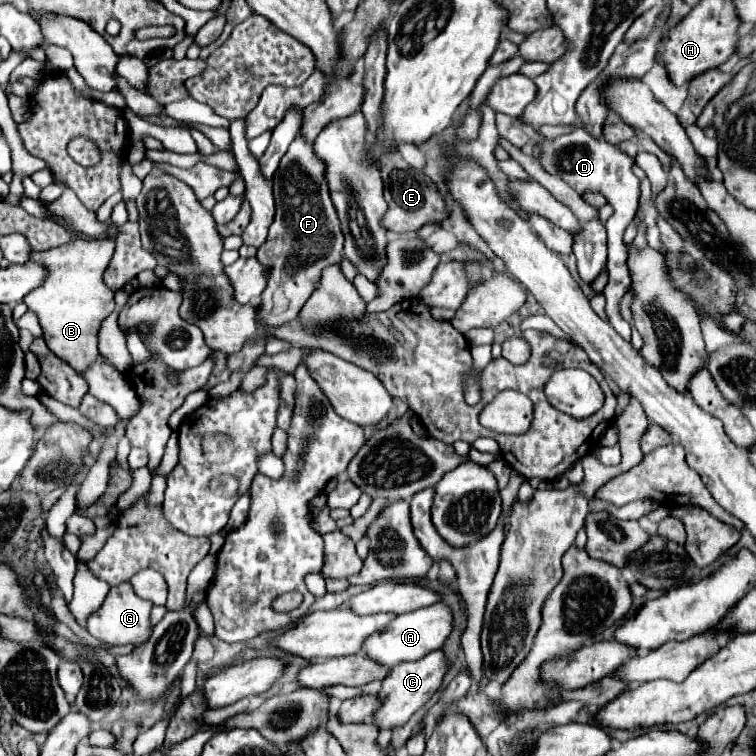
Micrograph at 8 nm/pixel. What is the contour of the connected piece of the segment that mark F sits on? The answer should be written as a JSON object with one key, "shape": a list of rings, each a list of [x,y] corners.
{"shape":[[[298,134],[290,144],[288,152],[282,156],[278,172],[274,172],[272,180],[276,198],[276,218],[270,226],[270,234],[264,246],[260,246],[256,254],[258,262],[268,268],[266,290],[262,292],[262,302],[258,306],[258,318],[264,328],[260,328],[254,344],[246,344],[238,354],[228,356],[226,366],[230,372],[248,372],[250,368],[254,368],[256,360],[264,354],[266,340],[274,336],[274,328],[294,320],[304,302],[312,296],[316,282],[322,276],[322,270],[342,260],[344,238],[324,174],[324,160],[318,158],[312,144]]]}

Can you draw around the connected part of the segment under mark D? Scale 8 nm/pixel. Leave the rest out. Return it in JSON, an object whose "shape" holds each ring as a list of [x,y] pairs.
{"shape":[[[576,128],[574,132],[556,136],[552,140],[542,138],[538,142],[538,148],[540,148],[538,162],[548,174],[562,178],[578,194],[586,194],[586,192],[602,194],[606,198],[606,202],[614,208],[614,214],[606,222],[606,230],[608,230],[608,264],[606,264],[606,268],[608,268],[608,276],[610,276],[610,280],[604,288],[606,316],[608,316],[608,322],[614,326],[616,332],[620,332],[622,338],[630,338],[630,324],[620,316],[618,304],[632,286],[630,270],[626,266],[628,250],[626,250],[626,244],[622,242],[622,234],[628,228],[628,224],[634,220],[638,196],[640,196],[640,180],[632,174],[634,160],[630,156],[626,156],[624,152],[620,152],[616,146],[608,144],[604,138],[592,138],[584,128]]]}

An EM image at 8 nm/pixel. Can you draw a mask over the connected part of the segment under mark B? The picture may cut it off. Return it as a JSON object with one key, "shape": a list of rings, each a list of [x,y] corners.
{"shape":[[[90,240],[30,254],[30,262],[42,264],[48,270],[48,276],[42,286],[34,288],[24,298],[24,302],[28,310],[38,316],[48,348],[56,356],[70,362],[70,366],[78,372],[98,356],[96,334],[100,322],[114,310],[114,292],[102,280],[102,274],[112,260],[114,246],[114,240]]]}

